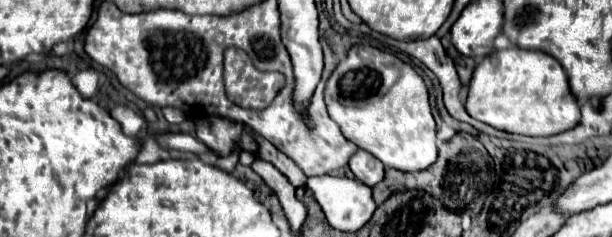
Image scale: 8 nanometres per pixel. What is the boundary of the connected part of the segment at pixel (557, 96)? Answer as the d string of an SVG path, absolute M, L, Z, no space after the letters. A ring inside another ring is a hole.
M508 48L486 56L472 74L466 110L480 122L524 136L552 136L580 122L580 106L570 92L564 68L540 50Z

